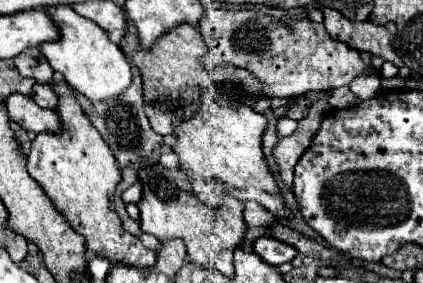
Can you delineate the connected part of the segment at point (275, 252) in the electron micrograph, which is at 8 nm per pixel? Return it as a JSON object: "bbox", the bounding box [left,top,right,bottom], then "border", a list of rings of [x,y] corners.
{"bbox":[253,235,297,267],"border":[[[263,235],[263,237],[255,239],[253,251],[255,251],[263,261],[267,261],[267,263],[273,265],[273,267],[279,267],[279,265],[283,265],[283,263],[289,263],[289,261],[293,261],[293,257],[297,255],[297,251],[295,251],[291,245],[279,241],[279,239],[271,237],[271,235]]]}

